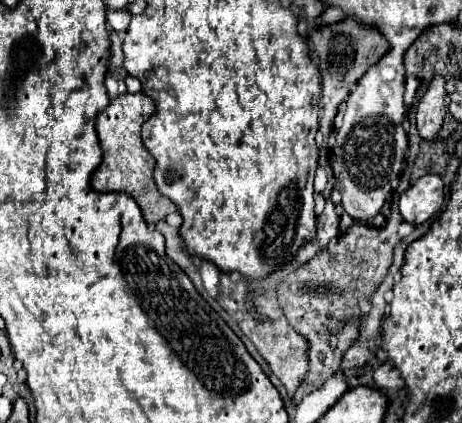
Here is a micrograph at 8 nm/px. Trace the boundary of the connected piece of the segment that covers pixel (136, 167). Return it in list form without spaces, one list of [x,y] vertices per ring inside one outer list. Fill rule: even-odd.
[[[121,94],[111,100],[111,104],[97,116],[97,134],[103,148],[103,160],[99,168],[91,174],[91,188],[95,192],[125,192],[129,194],[141,208],[147,224],[155,224],[163,220],[167,214],[175,212],[177,206],[159,194],[153,180],[155,158],[145,150],[141,140],[141,126],[151,118],[155,104],[145,94]]]

